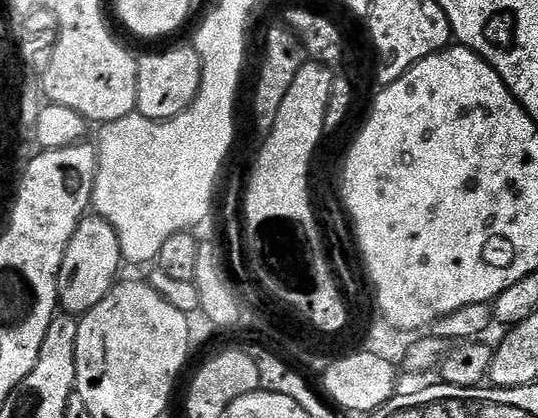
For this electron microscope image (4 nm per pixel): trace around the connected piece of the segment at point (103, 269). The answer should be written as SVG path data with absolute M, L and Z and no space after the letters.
M86 214L71 237L71 245L67 245L67 253L63 255L63 265L57 282L60 306L69 313L90 311L92 307L99 305L99 301L109 296L118 282L117 270L120 267L123 267L123 260L117 230L103 216Z

